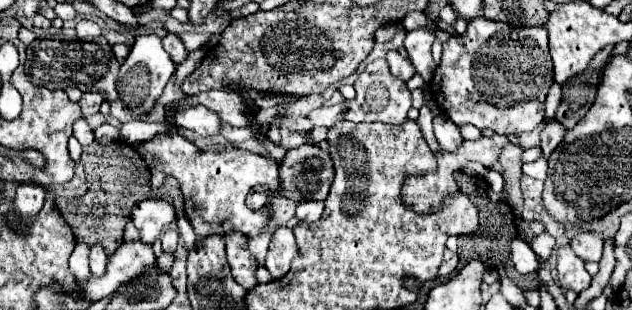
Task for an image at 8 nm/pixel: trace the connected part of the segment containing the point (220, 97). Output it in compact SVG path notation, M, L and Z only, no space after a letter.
M206 91L198 93L194 97L186 97L176 105L204 105L210 111L216 111L220 119L234 127L248 127L252 123L252 115L248 111L246 101L238 93L226 93L226 91Z

